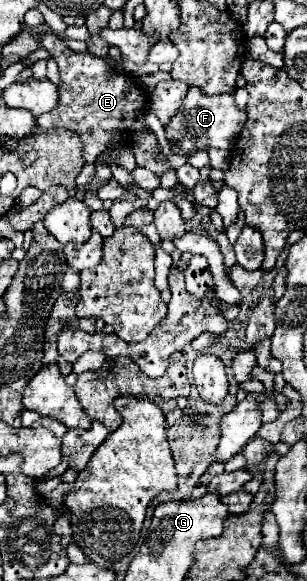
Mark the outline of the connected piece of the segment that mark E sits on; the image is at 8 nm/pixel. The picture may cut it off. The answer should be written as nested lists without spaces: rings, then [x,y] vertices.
[[[44,32],[40,36],[40,46],[50,52],[50,56],[58,62],[60,82],[58,82],[58,104],[52,112],[38,118],[42,128],[68,128],[80,136],[82,142],[82,158],[90,164],[106,150],[110,144],[110,134],[114,130],[122,132],[140,132],[146,130],[142,120],[148,104],[148,96],[136,80],[124,76],[116,68],[108,68],[100,58],[92,58],[88,52],[74,54],[64,46],[58,34]]]

